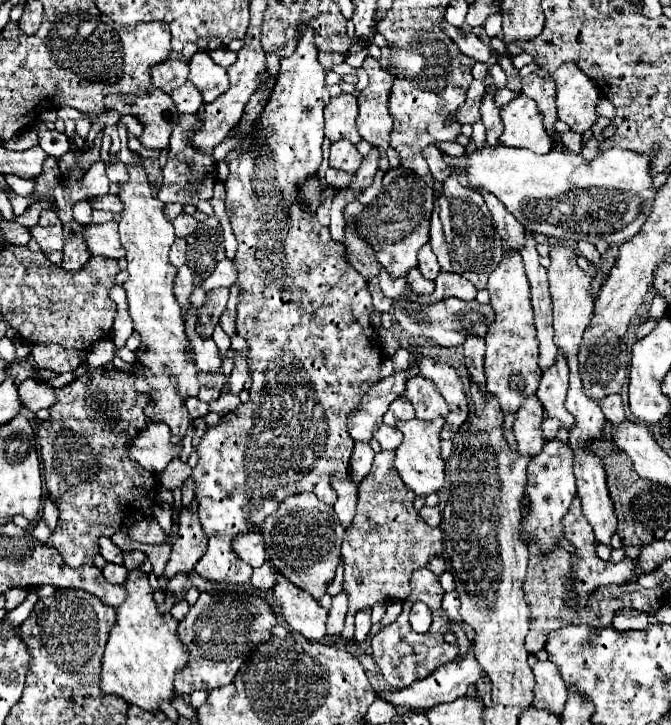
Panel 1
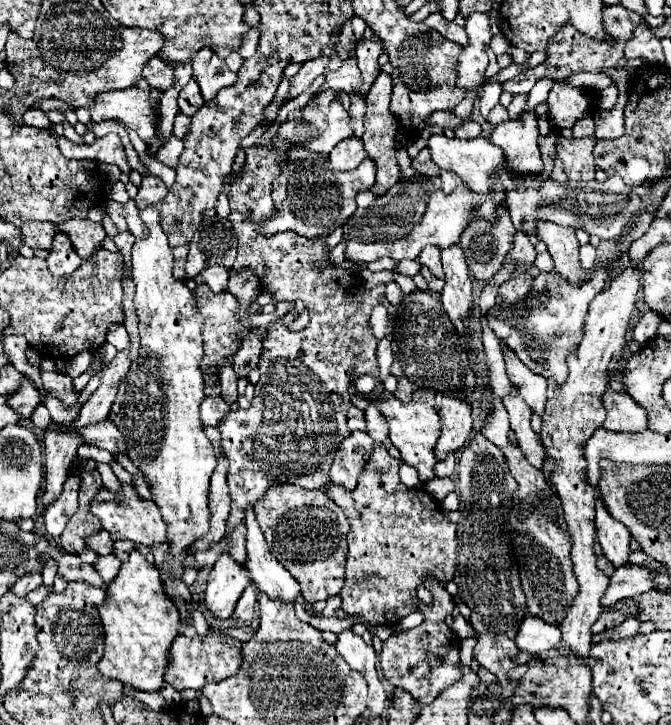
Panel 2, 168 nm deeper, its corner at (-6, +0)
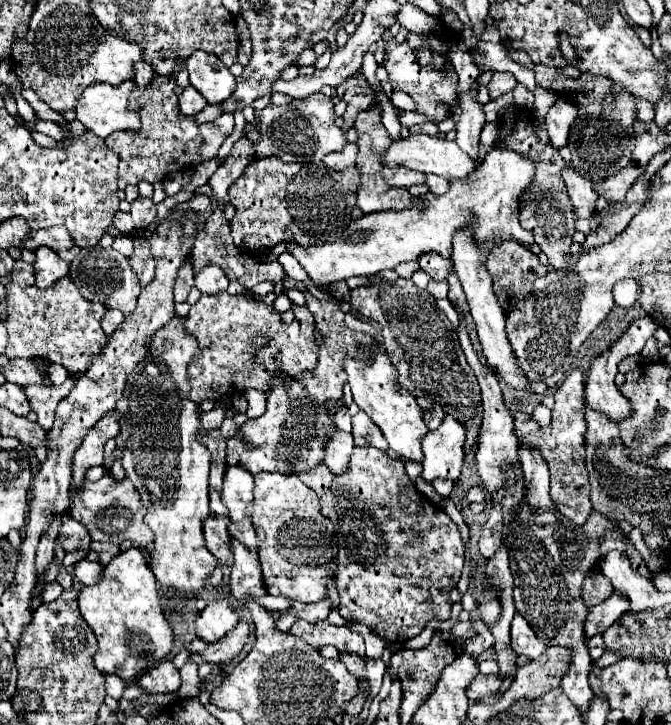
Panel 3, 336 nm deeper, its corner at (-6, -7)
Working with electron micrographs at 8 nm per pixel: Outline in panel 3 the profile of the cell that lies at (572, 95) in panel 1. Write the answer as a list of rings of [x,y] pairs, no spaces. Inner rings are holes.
[[[559,97],[545,117],[545,129],[549,133],[551,145],[563,147],[569,143],[569,133],[575,123],[575,117],[577,117],[577,105]]]

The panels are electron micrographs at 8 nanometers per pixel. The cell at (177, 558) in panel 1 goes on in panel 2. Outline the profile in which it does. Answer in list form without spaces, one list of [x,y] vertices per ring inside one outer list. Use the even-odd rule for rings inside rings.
[[[223,454],[217,456],[217,468],[211,476],[211,488],[209,488],[209,510],[211,510],[211,526],[209,534],[201,540],[197,540],[191,548],[189,554],[195,554],[199,550],[207,550],[211,544],[219,542],[223,534],[227,532],[227,516],[229,516],[229,488],[227,488],[227,460],[223,460]]]

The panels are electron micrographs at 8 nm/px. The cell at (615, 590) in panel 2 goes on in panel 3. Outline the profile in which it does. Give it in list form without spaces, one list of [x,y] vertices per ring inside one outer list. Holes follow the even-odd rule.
[[[613,593],[603,603],[589,607],[589,615],[585,619],[585,635],[593,637],[597,633],[603,633],[603,629],[613,625],[627,609],[629,609],[629,599],[619,593]]]

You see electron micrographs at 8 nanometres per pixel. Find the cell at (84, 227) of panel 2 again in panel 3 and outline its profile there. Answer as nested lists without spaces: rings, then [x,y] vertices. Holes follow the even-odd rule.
[[[63,225],[41,229],[41,231],[33,231],[31,239],[27,239],[27,243],[23,243],[23,247],[27,247],[27,249],[37,249],[41,245],[51,247],[53,251],[63,255],[65,261],[71,261],[81,253],[81,249],[75,245],[73,237],[69,235],[69,231]]]

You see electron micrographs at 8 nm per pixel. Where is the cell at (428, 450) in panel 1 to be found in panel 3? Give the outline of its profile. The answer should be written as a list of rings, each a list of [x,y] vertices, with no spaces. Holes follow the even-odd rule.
[[[375,349],[375,359],[371,365],[359,363],[357,359],[347,359],[345,363],[345,373],[349,377],[353,401],[359,405],[361,411],[365,411],[373,423],[383,431],[389,447],[403,459],[407,461],[423,461],[423,451],[421,451],[421,441],[427,435],[429,427],[423,421],[423,411],[417,405],[415,397],[401,389],[397,385],[397,369],[393,367],[391,359],[387,355],[381,355]]]

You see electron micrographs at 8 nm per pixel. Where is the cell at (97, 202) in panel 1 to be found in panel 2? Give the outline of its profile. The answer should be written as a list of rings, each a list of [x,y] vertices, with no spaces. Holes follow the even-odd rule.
[[[129,200],[123,208],[125,208],[125,218],[127,218],[127,224],[129,224],[129,232],[135,234],[135,238],[147,236],[147,226],[143,224],[143,220],[139,216],[139,210],[135,208],[135,202]]]

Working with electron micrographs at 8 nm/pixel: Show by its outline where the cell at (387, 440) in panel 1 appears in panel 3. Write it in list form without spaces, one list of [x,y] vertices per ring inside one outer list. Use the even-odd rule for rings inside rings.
[[[359,411],[353,417],[353,437],[355,437],[355,445],[363,447],[363,445],[371,445],[377,449],[387,449],[387,441],[383,439],[383,433],[379,431],[379,427],[375,427],[375,423],[371,423],[371,417],[367,417],[363,411]]]

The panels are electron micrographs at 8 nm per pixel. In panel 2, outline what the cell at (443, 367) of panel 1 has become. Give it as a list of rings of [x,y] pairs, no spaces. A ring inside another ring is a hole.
[[[437,394],[435,404],[441,416],[441,436],[435,444],[435,456],[437,460],[445,460],[447,454],[463,448],[471,434],[471,406],[463,400],[451,400],[445,394]]]

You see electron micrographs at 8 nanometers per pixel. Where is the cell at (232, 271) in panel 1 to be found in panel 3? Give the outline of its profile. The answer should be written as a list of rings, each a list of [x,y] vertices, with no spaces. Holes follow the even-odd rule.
[[[209,265],[205,269],[201,269],[197,275],[195,275],[195,287],[201,291],[201,293],[209,293],[209,295],[217,295],[221,291],[225,291],[229,285],[225,273],[221,267],[217,265]]]

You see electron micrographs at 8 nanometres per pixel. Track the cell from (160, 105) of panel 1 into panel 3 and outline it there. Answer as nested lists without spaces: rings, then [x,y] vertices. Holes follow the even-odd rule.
[[[125,81],[123,85],[119,87],[113,87],[109,83],[95,83],[95,85],[89,85],[83,95],[79,97],[77,101],[77,107],[75,107],[75,113],[77,113],[77,119],[89,129],[93,131],[97,137],[105,139],[109,137],[111,133],[115,131],[139,131],[141,129],[141,121],[139,121],[139,111],[137,109],[129,109],[127,107],[127,101],[129,101],[129,95],[135,87],[135,81]]]

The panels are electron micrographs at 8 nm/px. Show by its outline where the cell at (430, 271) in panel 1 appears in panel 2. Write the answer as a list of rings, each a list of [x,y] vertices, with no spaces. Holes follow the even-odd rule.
[[[423,248],[423,252],[419,254],[419,262],[427,266],[437,278],[445,278],[443,268],[441,268],[441,250],[439,248]]]

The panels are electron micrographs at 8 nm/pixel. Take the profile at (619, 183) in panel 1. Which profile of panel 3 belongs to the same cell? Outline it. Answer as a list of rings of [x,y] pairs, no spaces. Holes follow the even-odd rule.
[[[415,133],[407,139],[391,143],[387,149],[387,155],[383,157],[383,163],[393,165],[393,167],[395,165],[407,165],[415,171],[435,173],[435,175],[441,175],[449,181],[451,179],[469,179],[469,175],[475,173],[479,167],[479,163],[475,159],[471,159],[467,153],[463,153],[455,141],[447,141],[447,139],[431,137],[431,135],[421,135],[421,133]]]

